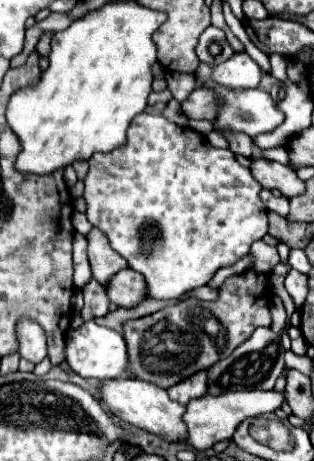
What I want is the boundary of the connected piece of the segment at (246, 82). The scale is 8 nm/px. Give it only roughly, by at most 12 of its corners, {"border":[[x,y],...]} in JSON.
{"border":[[246,52],[218,66],[200,64],[198,80],[256,88],[260,66]]}

